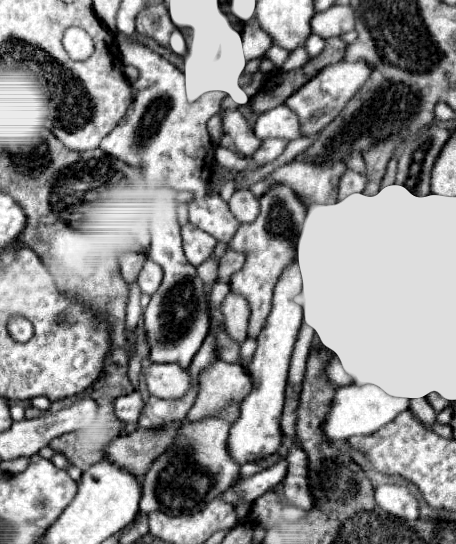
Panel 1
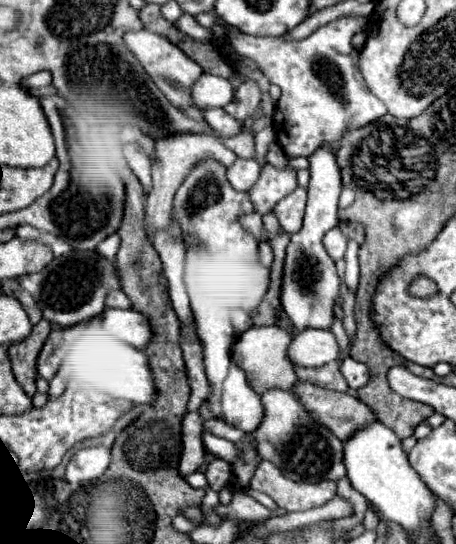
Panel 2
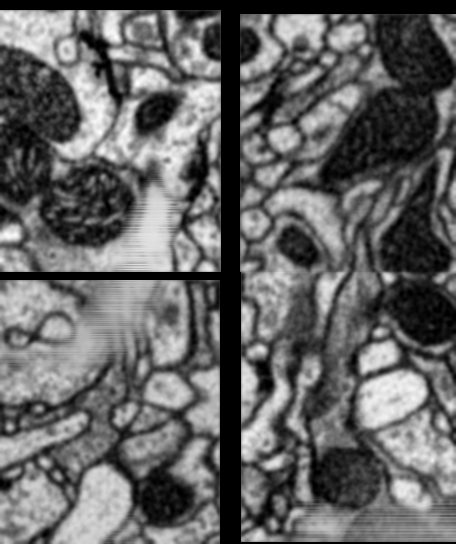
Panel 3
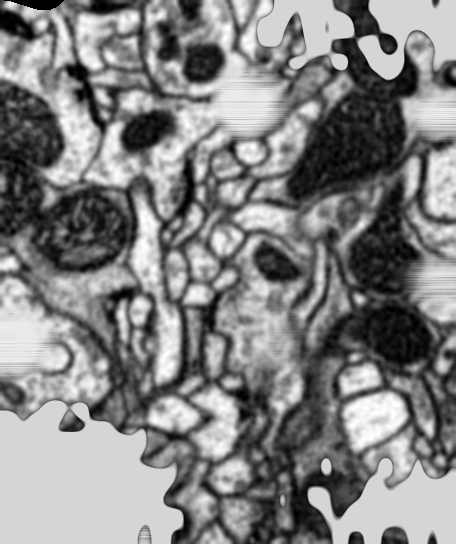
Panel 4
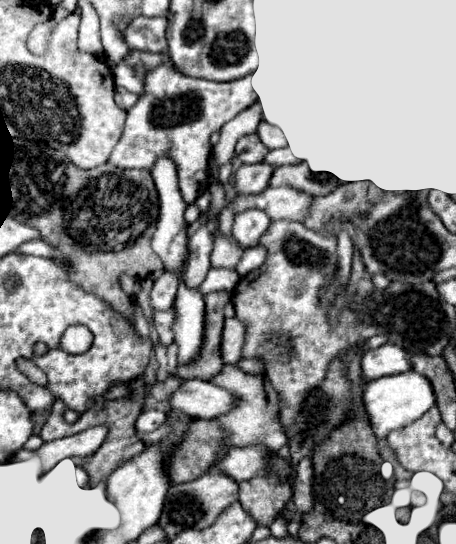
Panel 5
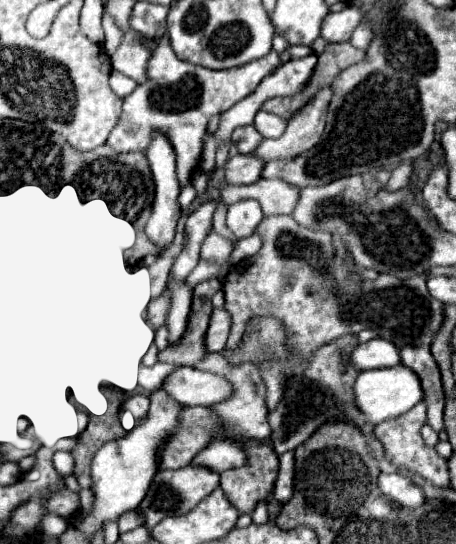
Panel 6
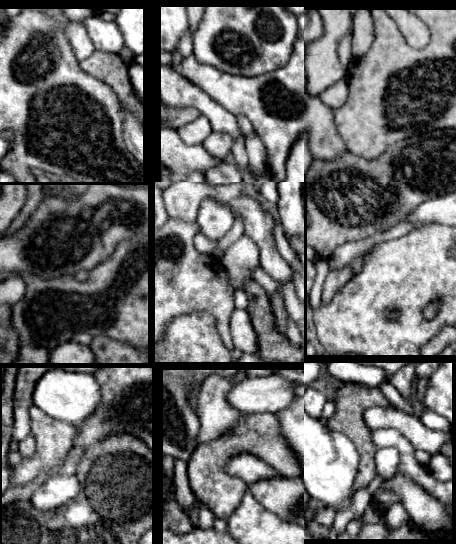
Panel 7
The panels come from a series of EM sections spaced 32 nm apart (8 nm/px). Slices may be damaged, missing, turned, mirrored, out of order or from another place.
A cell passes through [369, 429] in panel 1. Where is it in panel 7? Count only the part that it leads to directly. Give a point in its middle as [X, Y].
[68, 396]

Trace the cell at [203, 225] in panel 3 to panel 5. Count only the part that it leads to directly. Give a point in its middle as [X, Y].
[227, 255]

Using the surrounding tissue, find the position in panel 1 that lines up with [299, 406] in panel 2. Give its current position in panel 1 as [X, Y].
[186, 440]

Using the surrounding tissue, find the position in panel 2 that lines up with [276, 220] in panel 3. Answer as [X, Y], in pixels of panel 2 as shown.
[221, 173]

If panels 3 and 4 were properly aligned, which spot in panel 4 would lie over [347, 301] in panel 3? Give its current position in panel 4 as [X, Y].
[321, 327]

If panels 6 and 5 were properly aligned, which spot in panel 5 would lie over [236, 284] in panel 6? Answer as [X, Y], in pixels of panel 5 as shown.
[246, 295]

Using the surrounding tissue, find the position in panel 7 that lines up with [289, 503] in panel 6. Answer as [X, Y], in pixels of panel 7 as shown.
[177, 510]

